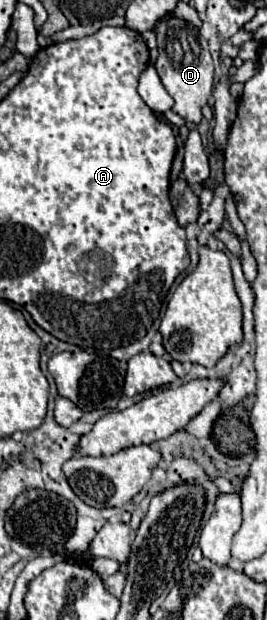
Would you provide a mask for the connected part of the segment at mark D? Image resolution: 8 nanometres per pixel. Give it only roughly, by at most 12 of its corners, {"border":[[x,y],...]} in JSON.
{"border":[[175,16],[155,26],[173,112],[199,124],[213,90],[207,40]]}

